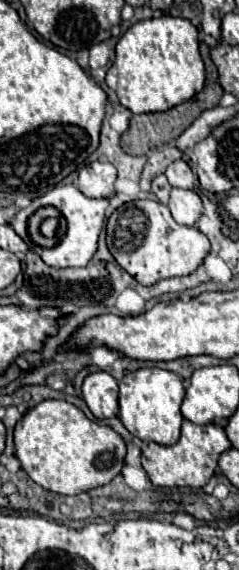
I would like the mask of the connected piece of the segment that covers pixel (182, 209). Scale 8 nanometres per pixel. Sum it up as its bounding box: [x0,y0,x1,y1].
[167,188,203,226]

